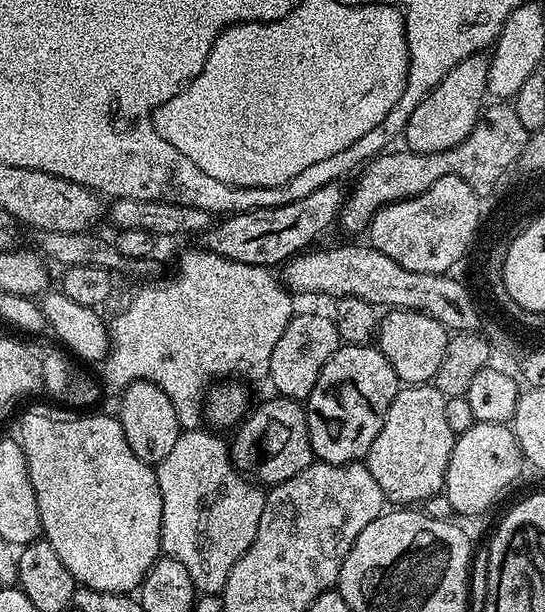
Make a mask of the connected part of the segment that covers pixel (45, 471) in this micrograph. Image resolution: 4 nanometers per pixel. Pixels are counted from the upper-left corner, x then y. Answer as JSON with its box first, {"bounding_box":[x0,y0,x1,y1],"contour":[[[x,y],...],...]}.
{"bounding_box":[16,411,162,595],"contour":[[[26,411],[18,423],[16,438],[28,465],[28,477],[40,509],[42,535],[64,561],[75,584],[117,595],[137,592],[148,569],[162,555],[162,498],[158,473],[128,449],[128,437],[113,414],[78,413],[75,419],[57,419]]]}

